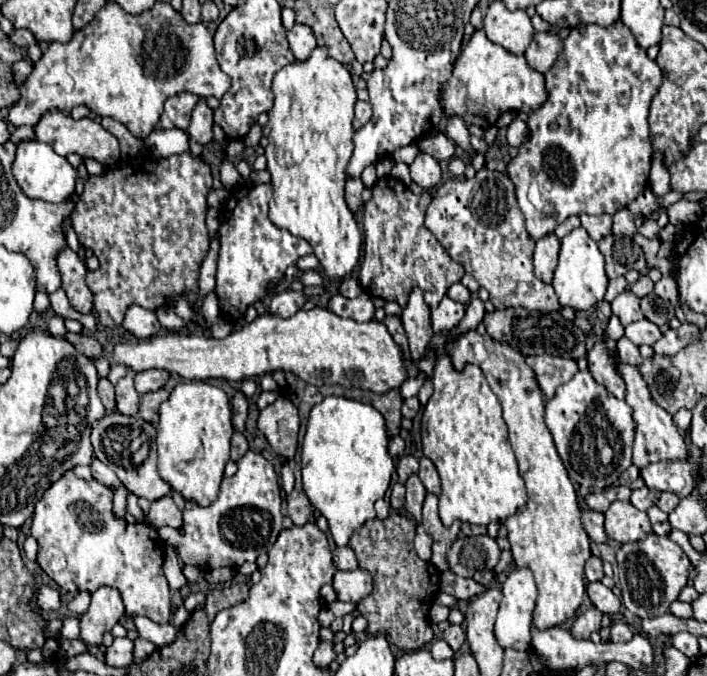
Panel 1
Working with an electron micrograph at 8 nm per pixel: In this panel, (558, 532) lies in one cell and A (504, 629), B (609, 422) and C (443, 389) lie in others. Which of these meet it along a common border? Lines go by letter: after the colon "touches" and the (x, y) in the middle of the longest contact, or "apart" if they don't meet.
A: touches (535, 587)
B: touches (555, 446)
C: touches (504, 422)

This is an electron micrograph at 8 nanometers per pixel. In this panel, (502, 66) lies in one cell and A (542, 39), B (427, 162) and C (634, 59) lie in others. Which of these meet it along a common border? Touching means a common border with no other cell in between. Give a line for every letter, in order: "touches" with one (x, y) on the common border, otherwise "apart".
A: touches (531, 66)
B: apart
C: touches (546, 97)

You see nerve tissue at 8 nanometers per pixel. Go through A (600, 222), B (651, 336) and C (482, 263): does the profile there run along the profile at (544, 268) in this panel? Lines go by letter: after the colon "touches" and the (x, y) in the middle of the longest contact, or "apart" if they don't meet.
A: apart
B: apart
C: touches (533, 268)

